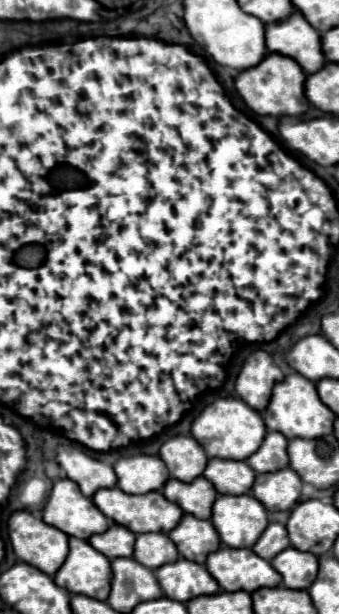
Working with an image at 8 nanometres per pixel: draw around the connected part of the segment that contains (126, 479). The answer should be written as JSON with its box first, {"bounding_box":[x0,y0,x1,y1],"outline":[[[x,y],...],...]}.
{"bounding_box":[114,455,170,493],"outline":[[[132,455],[114,463],[118,487],[124,493],[150,493],[164,487],[170,473],[158,455]]]}

